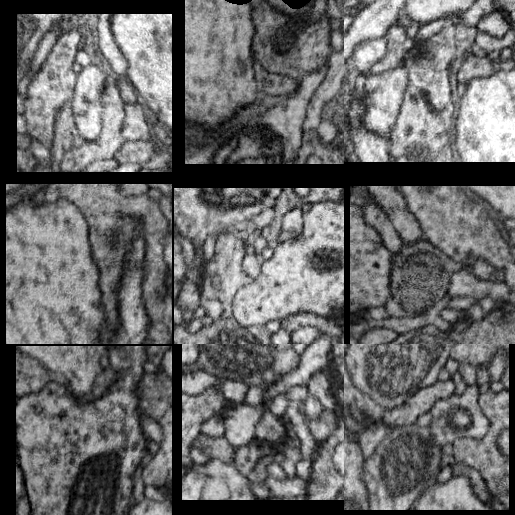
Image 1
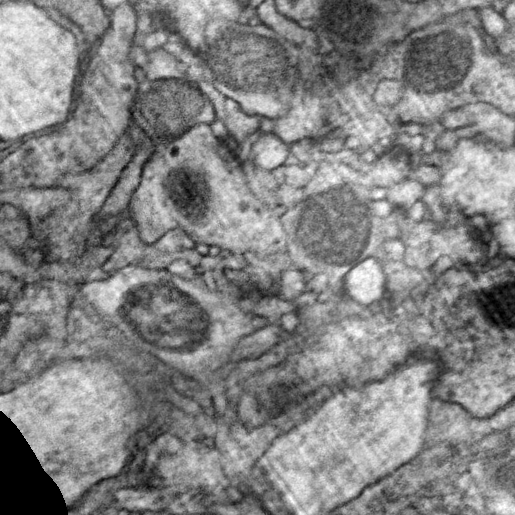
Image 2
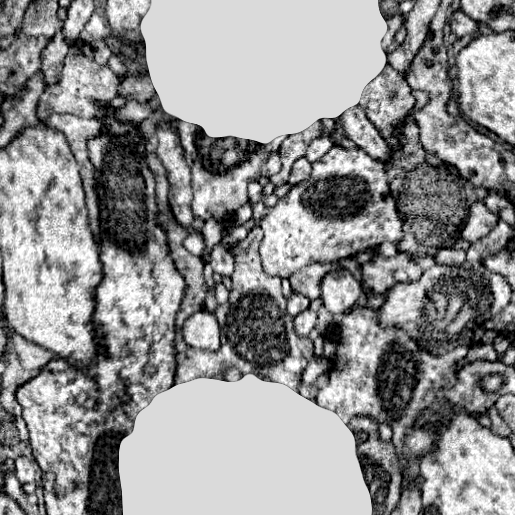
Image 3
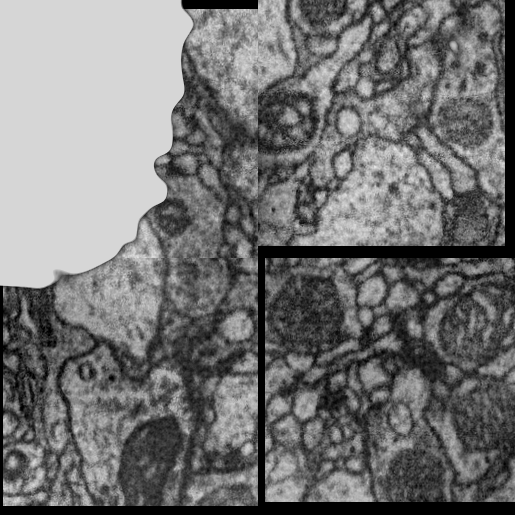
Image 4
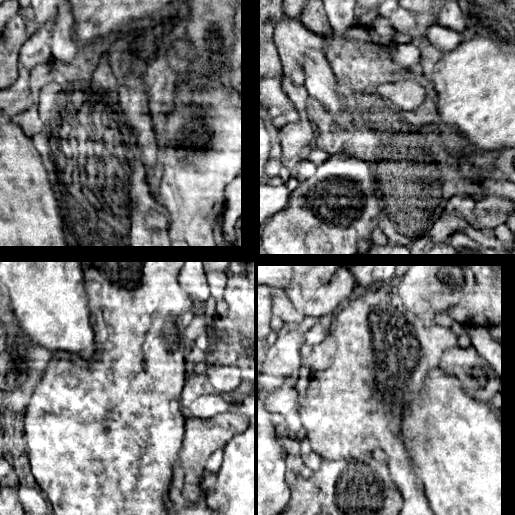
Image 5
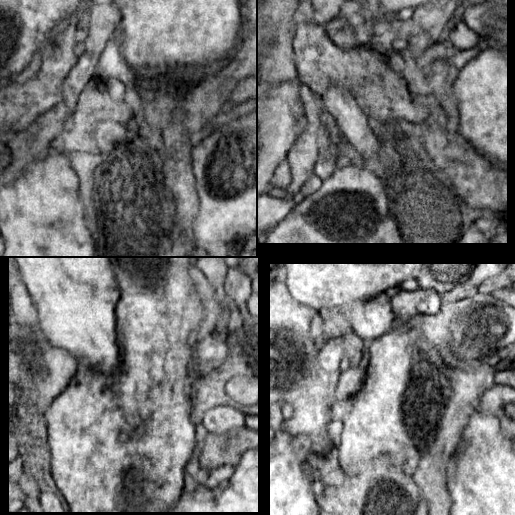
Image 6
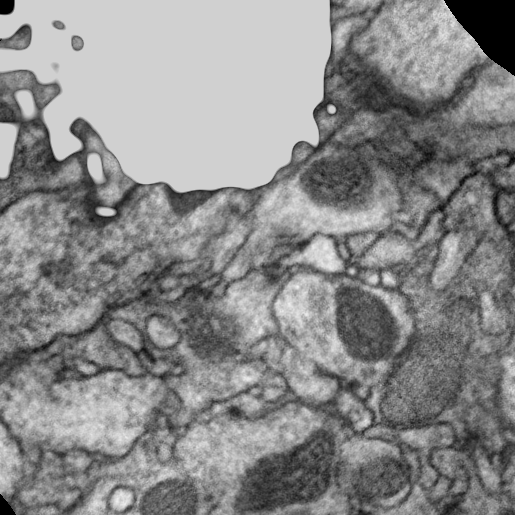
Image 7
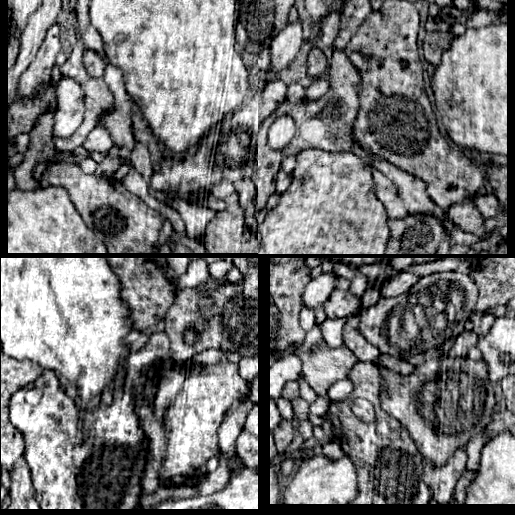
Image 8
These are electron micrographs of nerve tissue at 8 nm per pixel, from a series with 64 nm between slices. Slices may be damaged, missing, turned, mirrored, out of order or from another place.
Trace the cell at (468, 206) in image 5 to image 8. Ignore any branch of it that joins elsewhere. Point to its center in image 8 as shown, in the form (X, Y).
(489, 207)

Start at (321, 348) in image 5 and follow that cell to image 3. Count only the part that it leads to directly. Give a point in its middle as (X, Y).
(320, 365)

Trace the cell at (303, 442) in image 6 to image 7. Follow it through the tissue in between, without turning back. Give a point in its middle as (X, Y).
(172, 402)

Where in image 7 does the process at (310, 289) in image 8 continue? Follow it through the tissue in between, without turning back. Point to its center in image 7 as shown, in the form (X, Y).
(245, 375)

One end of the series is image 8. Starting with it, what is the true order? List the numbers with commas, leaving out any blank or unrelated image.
8, 4, 1, 2, 3, 6, 7, 5

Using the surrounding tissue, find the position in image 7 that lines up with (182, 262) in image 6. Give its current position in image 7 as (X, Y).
(220, 203)

